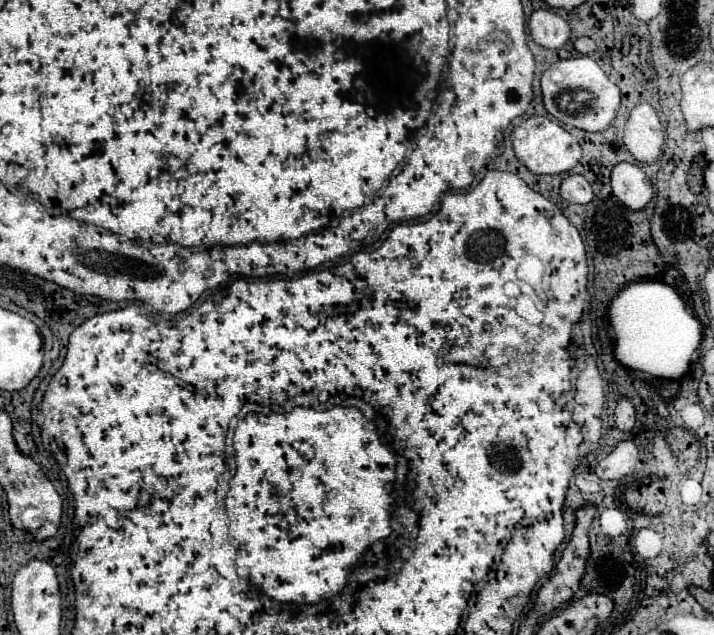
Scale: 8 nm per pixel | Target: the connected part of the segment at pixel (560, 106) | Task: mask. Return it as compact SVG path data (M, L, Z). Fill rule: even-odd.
M574 56L574 58L566 58L566 60L558 60L554 62L540 78L540 88L542 88L542 102L548 114L552 114L558 122L572 126L572 128L580 128L586 132L602 132L610 126L610 122L614 120L614 114L620 106L620 90L616 88L614 82L608 80L608 76L602 72L602 68L590 58L590 56Z

